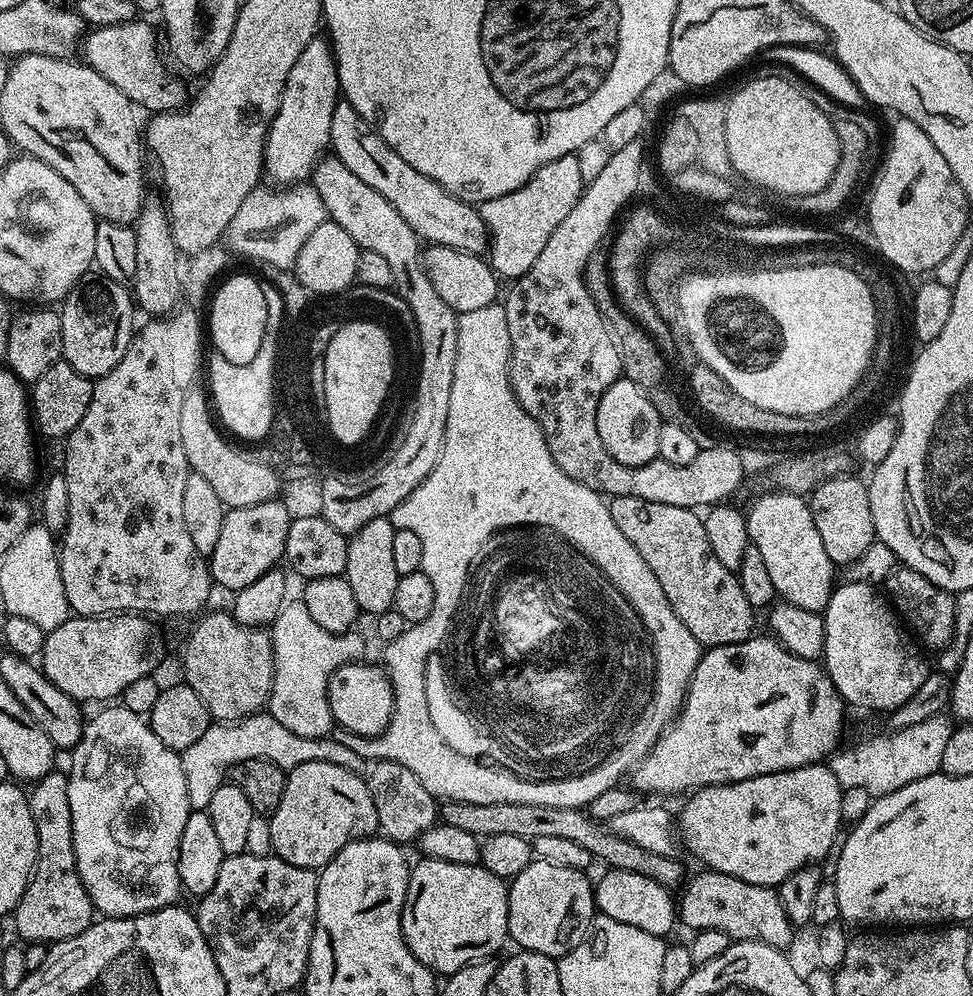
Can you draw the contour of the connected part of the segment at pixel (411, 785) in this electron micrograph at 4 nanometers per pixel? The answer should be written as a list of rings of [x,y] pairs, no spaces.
[[[377,760],[366,776],[370,794],[374,798],[374,810],[378,810],[379,831],[387,839],[395,840],[401,846],[419,841],[420,835],[430,830],[438,820],[438,800],[402,766],[393,760]]]

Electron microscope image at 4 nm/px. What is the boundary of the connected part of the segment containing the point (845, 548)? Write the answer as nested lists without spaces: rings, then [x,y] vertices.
[[[847,474],[825,480],[810,494],[814,526],[818,526],[826,554],[830,554],[837,566],[847,566],[857,560],[878,538],[878,525],[874,522],[874,514],[870,514],[867,483],[854,477]]]

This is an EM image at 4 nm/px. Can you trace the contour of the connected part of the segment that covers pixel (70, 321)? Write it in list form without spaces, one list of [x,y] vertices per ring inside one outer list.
[[[85,274],[78,283],[70,290],[70,294],[64,297],[59,305],[60,321],[62,322],[62,359],[78,374],[89,378],[99,378],[105,376],[126,354],[128,344],[132,341],[134,327],[132,328],[132,308],[134,312],[134,296],[125,285],[114,282],[114,278],[103,274]]]

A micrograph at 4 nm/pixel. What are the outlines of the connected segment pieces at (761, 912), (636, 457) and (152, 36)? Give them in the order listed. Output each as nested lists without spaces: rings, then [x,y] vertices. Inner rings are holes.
[[[700,870],[697,876],[687,877],[680,894],[678,920],[691,930],[722,930],[729,941],[761,940],[781,950],[787,949],[792,940],[794,925],[786,918],[786,910],[782,910],[776,888],[747,884],[721,872]]]
[[[627,378],[615,380],[602,394],[602,402],[598,402],[596,411],[598,418],[598,434],[602,434],[602,446],[610,450],[610,454],[618,462],[626,466],[642,466],[658,457],[658,434],[662,423],[658,410],[646,398],[646,394],[634,382]]]
[[[137,18],[129,24],[92,28],[82,40],[82,60],[89,68],[102,74],[110,86],[118,86],[118,90],[122,90],[122,94],[126,94],[133,105],[141,109],[149,108],[152,114],[174,112],[188,103],[190,92],[184,89],[182,81],[175,80],[180,78],[173,75],[169,65],[162,59],[161,45],[160,48],[156,45],[156,32],[144,20],[147,19]]]

